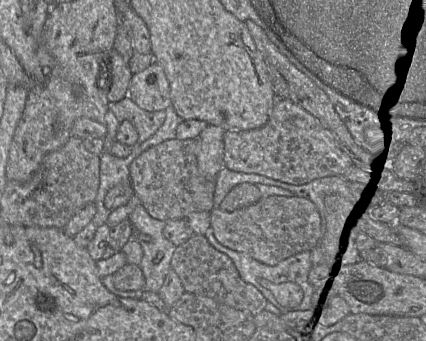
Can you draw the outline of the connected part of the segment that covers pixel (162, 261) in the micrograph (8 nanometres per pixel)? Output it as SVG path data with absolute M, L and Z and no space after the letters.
M141 203L128 220L133 228L132 237L137 239L143 251L139 267L145 278L144 290L158 294L171 269L171 258L176 246L163 235L166 222L151 217Z

